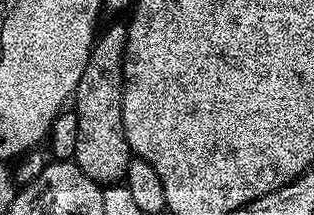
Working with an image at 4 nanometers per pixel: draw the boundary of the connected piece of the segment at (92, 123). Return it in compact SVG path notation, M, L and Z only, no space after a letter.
M121 22L105 28L96 35L89 62L85 62L85 74L81 74L81 82L77 82L73 97L73 111L77 118L73 163L86 176L103 186L122 181L133 159L123 125L123 59L127 45L127 24Z

